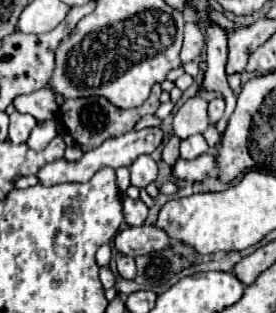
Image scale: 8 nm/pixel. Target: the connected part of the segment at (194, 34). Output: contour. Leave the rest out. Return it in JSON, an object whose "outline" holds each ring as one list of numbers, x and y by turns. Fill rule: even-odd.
{"outline":[[188,22,184,28,184,46,180,52,182,64,196,60,202,54,202,48,204,48,204,32,194,22]]}

